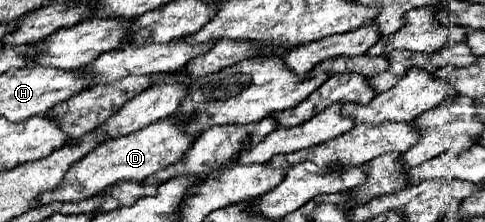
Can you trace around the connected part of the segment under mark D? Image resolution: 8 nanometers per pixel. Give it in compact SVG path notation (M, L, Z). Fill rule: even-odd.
M179 115L179 119L167 117L165 121L161 119L159 123L153 123L151 127L143 127L141 131L135 131L127 137L103 141L99 147L89 151L83 159L73 163L67 175L63 177L61 185L53 191L45 191L39 197L39 205L53 203L53 201L77 203L81 199L101 195L105 189L119 185L123 181L145 181L155 171L165 169L167 165L179 161L183 157L183 151L187 151L187 147L195 141L193 137L185 135L183 127L185 127L183 115Z

